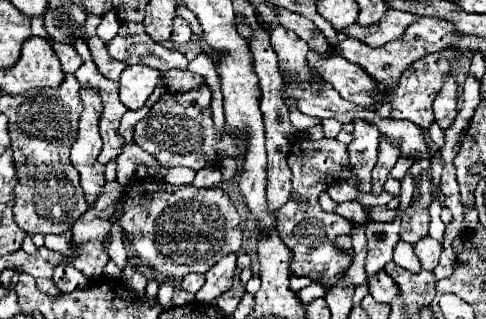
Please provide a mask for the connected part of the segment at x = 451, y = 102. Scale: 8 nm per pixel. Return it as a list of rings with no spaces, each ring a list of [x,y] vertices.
[[[447,77],[443,89],[433,101],[433,111],[435,111],[435,121],[439,123],[441,129],[449,129],[457,117],[457,83],[455,77]]]

